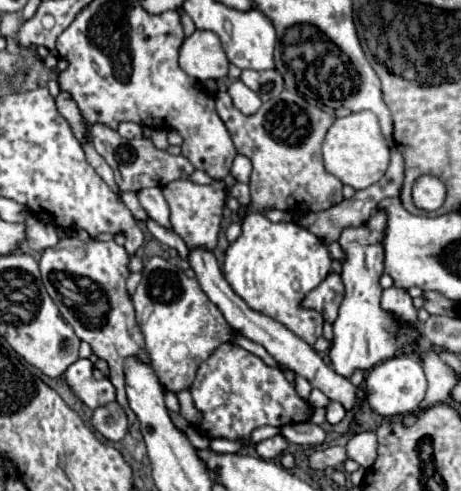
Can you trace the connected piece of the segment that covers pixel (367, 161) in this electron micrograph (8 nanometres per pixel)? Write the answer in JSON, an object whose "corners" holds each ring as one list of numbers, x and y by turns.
{"corners":[[359,111,335,119,323,141,325,169,331,175,335,175,343,185,353,187,355,191,371,187,385,175,389,167,389,151,391,151,391,143,381,133,379,121,371,111]]}

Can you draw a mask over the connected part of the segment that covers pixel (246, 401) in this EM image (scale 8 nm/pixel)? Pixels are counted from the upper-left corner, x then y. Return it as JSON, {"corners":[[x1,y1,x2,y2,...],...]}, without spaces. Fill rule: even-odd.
{"corners":[[221,343,197,369,191,385,195,409,201,413,197,429,209,437,245,439,255,427,293,425,311,419,311,403,301,399,279,367,267,367,259,357,251,355,235,343]]}

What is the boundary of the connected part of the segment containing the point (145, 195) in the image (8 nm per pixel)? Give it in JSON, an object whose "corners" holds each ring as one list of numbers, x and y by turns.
{"corners":[[149,187,143,191,137,191,137,197,153,221,157,221,161,227,173,231,171,221,169,221,169,205,159,187]]}

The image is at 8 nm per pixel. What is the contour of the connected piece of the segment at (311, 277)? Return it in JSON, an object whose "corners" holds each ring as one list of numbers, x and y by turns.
{"corners":[[247,213,241,225,243,233,225,253,223,275,227,283,253,311,273,317,313,345,321,335,323,317,315,309,305,309,303,299,331,273,325,243,297,223,273,223,259,213]]}

